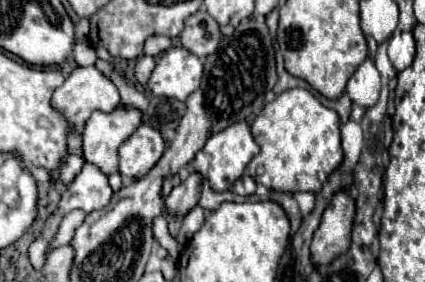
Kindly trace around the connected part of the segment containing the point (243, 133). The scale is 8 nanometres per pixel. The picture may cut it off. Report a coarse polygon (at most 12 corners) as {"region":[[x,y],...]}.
{"region":[[241,120],[213,134],[211,188],[225,192],[259,152]]}

